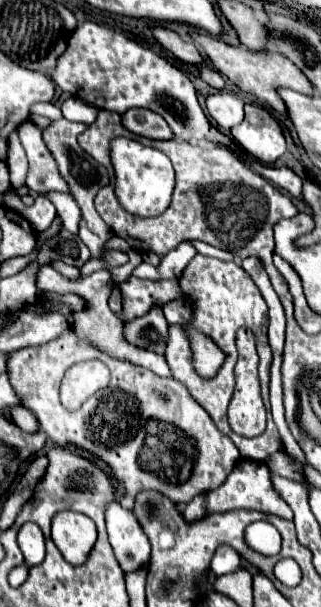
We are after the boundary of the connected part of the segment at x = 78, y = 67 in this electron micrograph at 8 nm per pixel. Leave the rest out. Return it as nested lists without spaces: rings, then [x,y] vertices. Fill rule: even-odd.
[[[83,22],[77,26],[67,42],[67,50],[59,56],[51,78],[63,92],[91,102],[101,110],[123,114],[129,108],[149,108],[161,114],[173,134],[181,140],[209,140],[219,144],[225,144],[227,140],[225,134],[205,118],[197,102],[193,82],[185,76],[185,72],[150,48],[107,26],[95,22]]]

